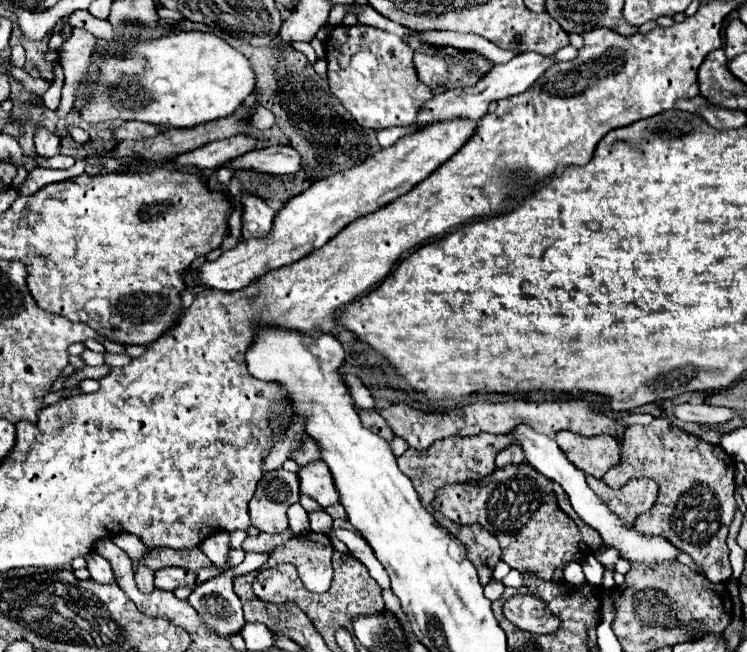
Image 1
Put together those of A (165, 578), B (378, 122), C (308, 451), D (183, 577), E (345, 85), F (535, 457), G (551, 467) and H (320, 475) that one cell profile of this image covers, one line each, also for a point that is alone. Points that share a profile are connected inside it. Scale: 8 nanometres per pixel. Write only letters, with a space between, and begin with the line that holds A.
A D
B E
C
F G
H

